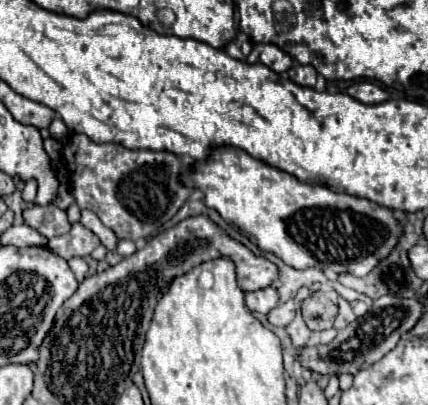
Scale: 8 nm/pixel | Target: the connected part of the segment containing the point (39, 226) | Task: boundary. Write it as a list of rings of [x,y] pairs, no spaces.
[[[30,206],[22,212],[22,218],[24,224],[38,230],[46,238],[54,238],[70,230],[68,216],[58,206]]]

